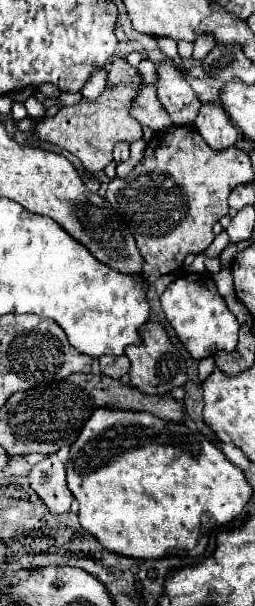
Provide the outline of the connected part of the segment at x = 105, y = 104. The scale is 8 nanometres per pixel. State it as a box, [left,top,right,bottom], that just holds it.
[35,58,143,172]

